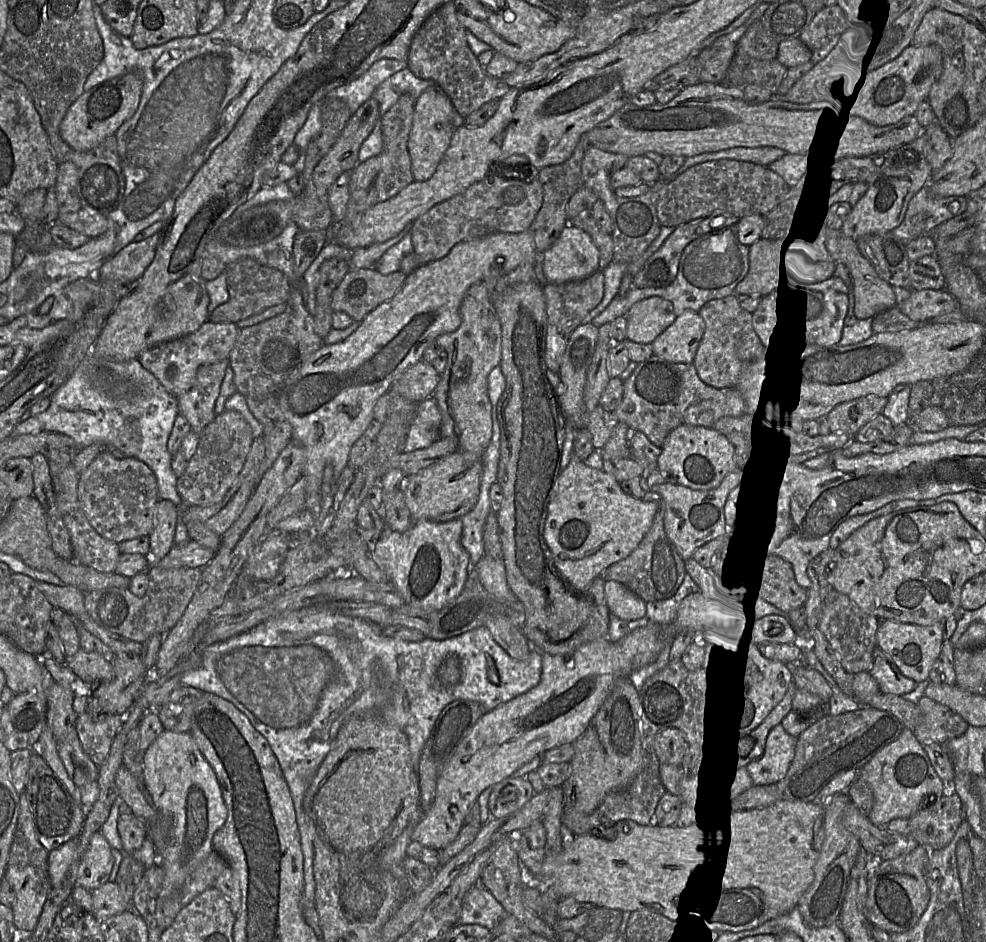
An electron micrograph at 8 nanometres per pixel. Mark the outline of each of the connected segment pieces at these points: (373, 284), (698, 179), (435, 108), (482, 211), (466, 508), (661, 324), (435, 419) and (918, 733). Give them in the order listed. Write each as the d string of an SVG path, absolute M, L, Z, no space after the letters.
M374 267L349 270L332 294L331 308L361 322L371 311L394 297L406 277L401 271L383 275Z
M731 159L708 161L689 168L662 187L656 204L657 217L661 227L674 229L710 215L763 217L787 199L788 190L782 178L765 166Z
M436 84L427 88L415 100L413 122L407 148L411 161L411 171L416 182L429 179L448 149L454 134L455 109L451 99Z
M491 171L486 176L459 193L439 204L418 217L408 233L411 234L413 251L421 258L421 264L428 264L445 257L451 249L460 242L484 237L489 234L521 233L529 230L543 203L543 186L538 178L532 182L519 179L500 178Z
M460 451L440 459L416 474L409 475L401 489L412 520L447 522L467 514L478 501L481 475L481 460L469 462Z
M648 298L635 303L626 313L626 318L626 339L650 345L677 317L670 302L661 298Z
M434 396L418 403L403 452L427 448L440 439L441 413Z
M924 695L917 704L921 716L913 734L921 745L943 744L961 736L969 726L958 713Z

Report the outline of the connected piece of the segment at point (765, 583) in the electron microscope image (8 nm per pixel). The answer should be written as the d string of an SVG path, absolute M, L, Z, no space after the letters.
M779 556L762 560L758 583L762 595L786 613L803 606L807 600L807 590L796 582L791 563Z

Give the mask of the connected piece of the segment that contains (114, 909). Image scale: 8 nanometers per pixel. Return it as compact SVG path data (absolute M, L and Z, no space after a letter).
M108 881L91 891L93 898L92 914L102 921L110 916L122 913L131 908L131 901L126 899L118 884Z

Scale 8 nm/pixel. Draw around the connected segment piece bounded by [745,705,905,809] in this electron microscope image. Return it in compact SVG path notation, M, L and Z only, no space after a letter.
M869 705L839 715L824 715L798 736L795 755L786 776L776 783L749 787L745 793L745 807L764 808L780 800L817 801L816 796L831 779L848 770L860 770L876 752L897 739L904 727L893 714Z

